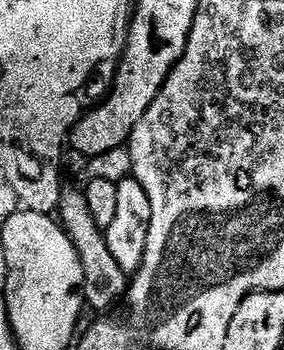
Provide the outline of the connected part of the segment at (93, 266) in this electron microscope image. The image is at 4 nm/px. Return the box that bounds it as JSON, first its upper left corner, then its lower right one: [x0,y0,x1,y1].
[58,187,130,311]

